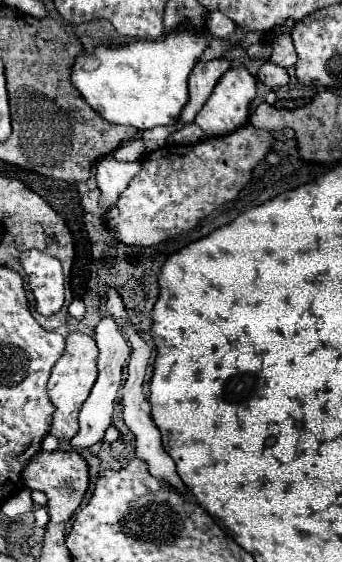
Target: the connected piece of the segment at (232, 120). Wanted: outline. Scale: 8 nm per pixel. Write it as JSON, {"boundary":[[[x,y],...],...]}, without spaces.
{"boundary":[[[231,66],[229,72],[225,72],[217,80],[217,84],[213,88],[213,94],[203,104],[203,108],[199,110],[195,122],[201,126],[201,130],[207,136],[223,136],[223,134],[233,132],[233,130],[237,130],[237,128],[247,124],[247,120],[249,120],[249,106],[251,106],[251,100],[255,98],[255,92],[257,92],[255,76],[245,66]]]}

